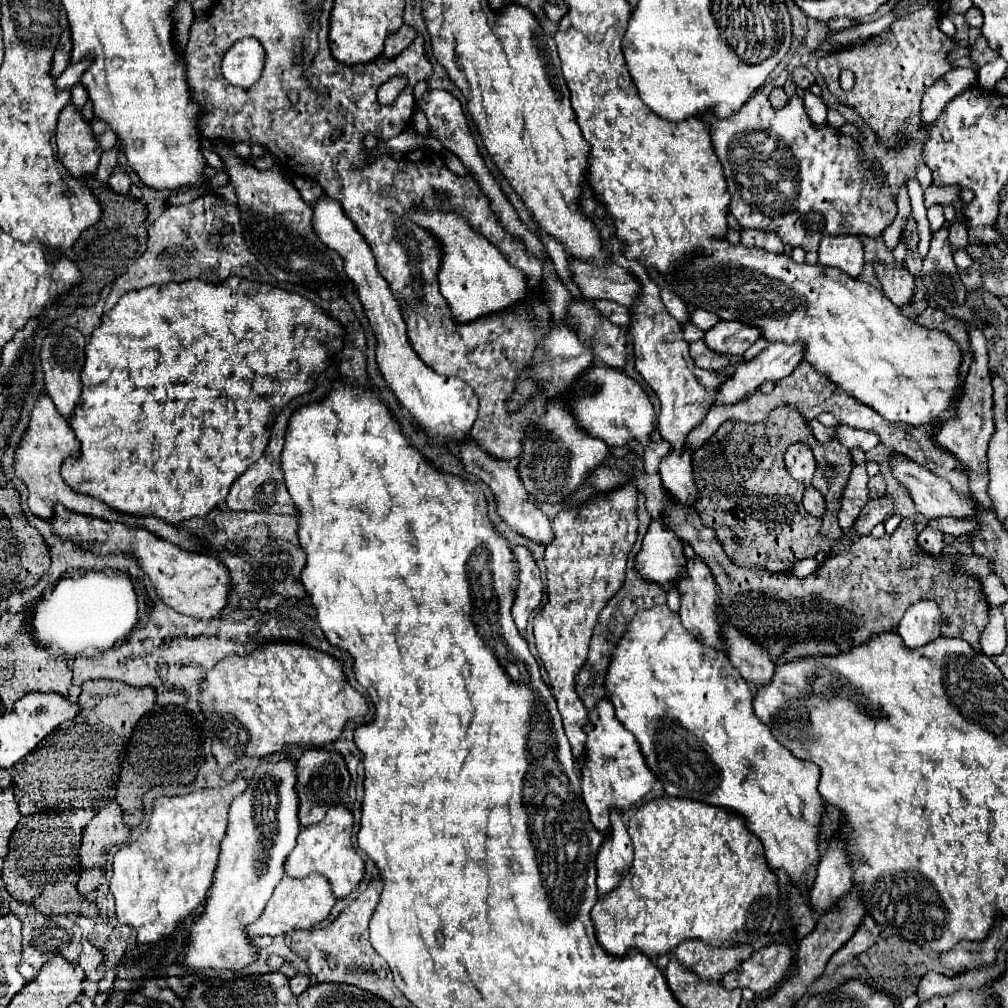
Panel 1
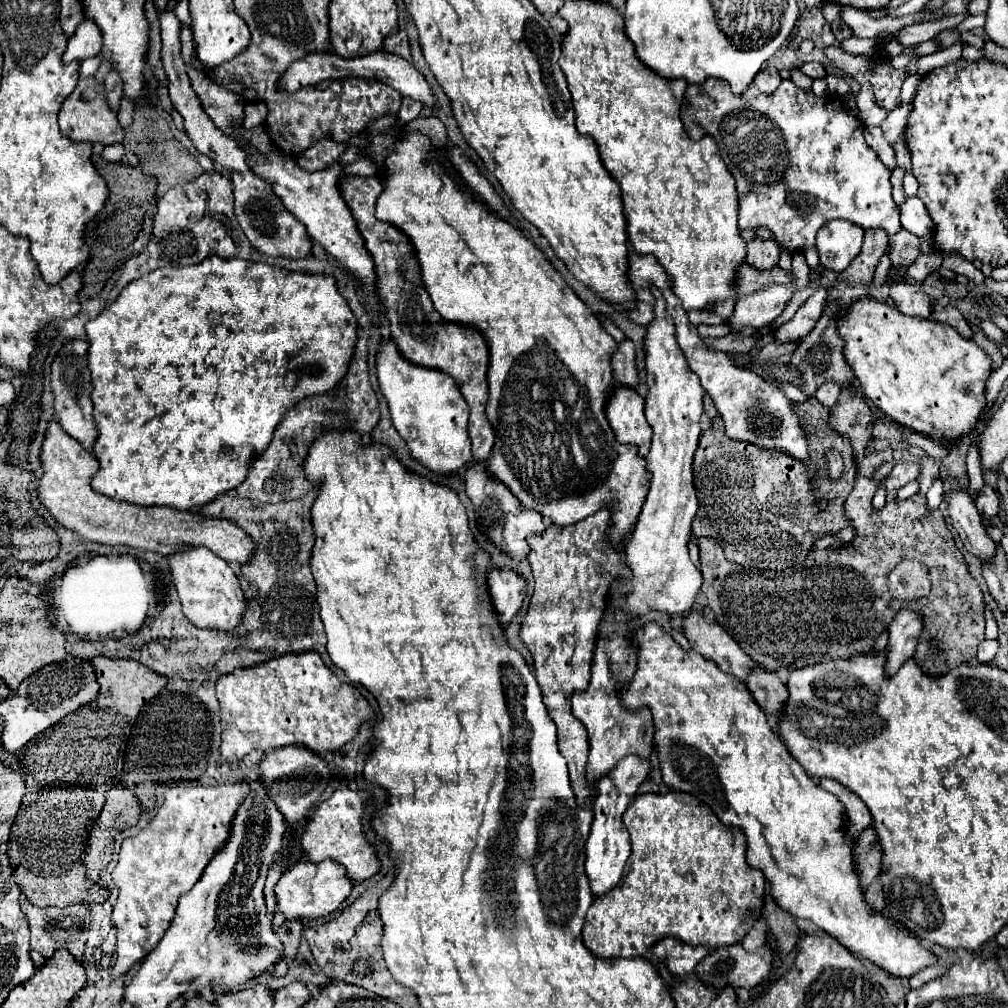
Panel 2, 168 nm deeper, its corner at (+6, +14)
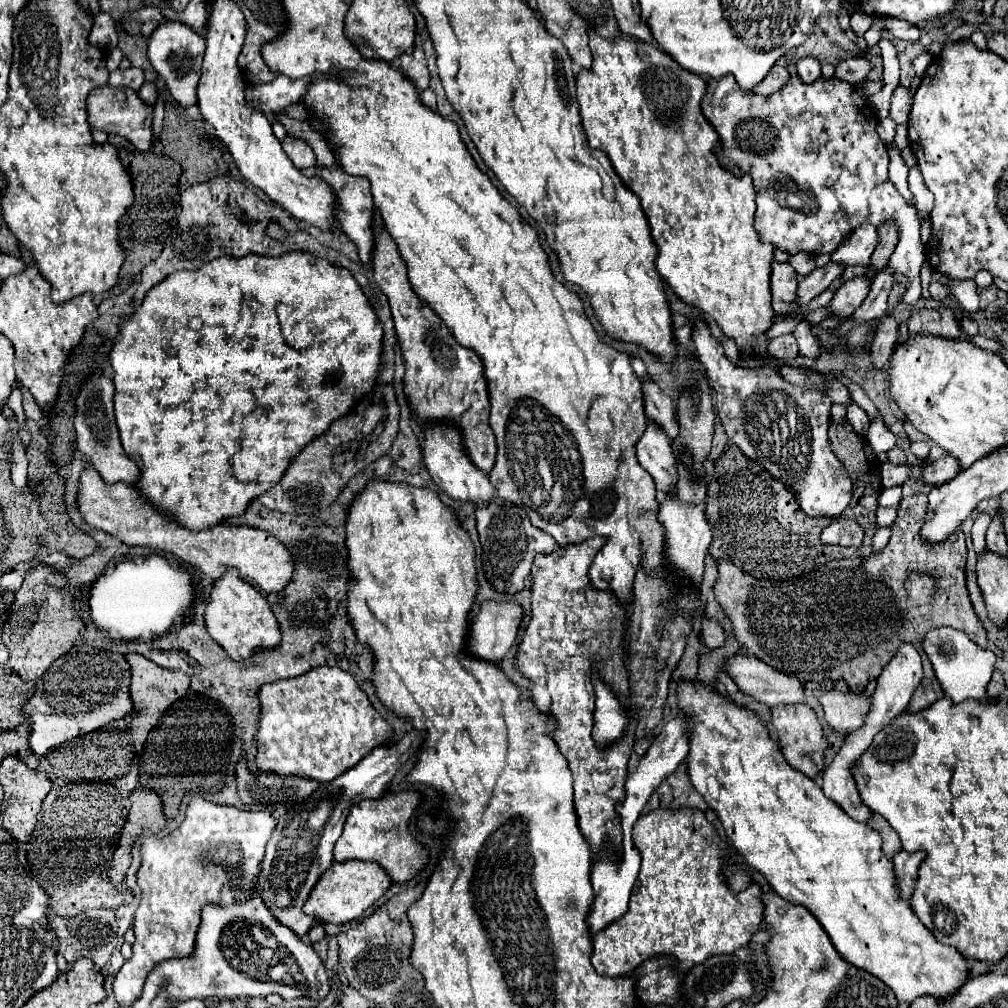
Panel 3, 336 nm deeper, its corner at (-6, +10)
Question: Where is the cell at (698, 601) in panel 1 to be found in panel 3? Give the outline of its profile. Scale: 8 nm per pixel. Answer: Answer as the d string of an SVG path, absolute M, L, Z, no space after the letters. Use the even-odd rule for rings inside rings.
M736 653L728 657L726 673L742 693L770 707L782 703L804 703L802 683L794 675L786 675L770 665L762 665L760 659L748 653Z

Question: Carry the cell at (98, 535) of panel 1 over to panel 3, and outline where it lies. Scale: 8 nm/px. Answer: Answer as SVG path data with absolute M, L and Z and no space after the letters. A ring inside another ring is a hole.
M228 569L220 579L212 583L204 621L206 621L208 635L216 643L220 643L226 649L226 653L236 661L248 659L256 649L274 649L280 643L278 621L268 601L256 587L242 581L236 569Z

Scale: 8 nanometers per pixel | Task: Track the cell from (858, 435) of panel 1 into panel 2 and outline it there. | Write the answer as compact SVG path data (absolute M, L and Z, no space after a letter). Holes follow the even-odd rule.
M984 487L976 499L976 509L980 511L982 515L982 523L986 527L990 527L990 519L998 515L998 507L1000 507L1000 501L998 501L998 495L992 487Z

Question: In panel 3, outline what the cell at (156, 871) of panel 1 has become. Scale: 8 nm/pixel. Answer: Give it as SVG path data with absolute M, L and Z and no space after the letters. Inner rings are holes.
M192 797L186 817L176 831L160 839L148 837L142 841L142 865L136 873L142 889L142 899L134 915L136 941L132 957L122 965L112 983L120 1007L132 1005L156 963L192 953L202 905L228 905L236 897L244 901L254 887L258 865L274 827L276 819L266 809L240 809Z

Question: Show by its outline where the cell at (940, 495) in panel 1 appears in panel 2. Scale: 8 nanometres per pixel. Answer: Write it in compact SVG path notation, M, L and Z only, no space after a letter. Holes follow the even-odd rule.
M956 489L950 493L950 519L968 553L978 557L980 563L988 563L996 553L996 543L988 537L980 513L966 491Z

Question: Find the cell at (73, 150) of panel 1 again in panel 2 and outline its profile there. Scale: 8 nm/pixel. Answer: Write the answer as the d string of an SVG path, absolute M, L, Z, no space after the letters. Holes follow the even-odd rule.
M82 77L74 89L74 93L64 101L60 111L60 131L66 133L72 141L100 141L102 145L122 143L124 139L124 127L118 123L116 111L106 103L104 95L104 83L96 81L94 77Z

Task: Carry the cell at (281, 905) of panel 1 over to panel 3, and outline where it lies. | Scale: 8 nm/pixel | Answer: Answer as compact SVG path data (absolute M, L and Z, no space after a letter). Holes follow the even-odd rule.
M344 861L330 865L322 875L320 881L314 885L312 893L308 895L308 901L304 903L304 913L312 913L318 921L324 923L348 923L354 919L360 919L360 915L378 901L392 881L384 873L384 869L376 863L364 863L364 861Z

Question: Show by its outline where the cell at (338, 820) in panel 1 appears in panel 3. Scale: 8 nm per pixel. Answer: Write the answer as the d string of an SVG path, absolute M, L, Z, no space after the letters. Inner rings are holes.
M416 791L386 793L376 801L358 801L348 813L344 831L334 845L334 861L376 861L392 881L410 881L428 861L428 851L420 847L408 831L408 821L418 801L420 795Z

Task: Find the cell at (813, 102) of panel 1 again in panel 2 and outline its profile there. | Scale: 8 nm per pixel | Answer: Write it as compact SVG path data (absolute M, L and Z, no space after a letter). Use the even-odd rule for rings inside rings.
M798 67L790 69L790 79L792 79L794 85L800 87L800 89L810 89L810 87L812 87L812 79L810 79L808 75L804 75Z

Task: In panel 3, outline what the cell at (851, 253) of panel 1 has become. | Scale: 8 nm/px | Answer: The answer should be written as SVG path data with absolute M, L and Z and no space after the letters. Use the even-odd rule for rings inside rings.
M860 225L832 253L832 263L838 263L842 267L848 267L848 265L866 267L870 263L870 255L874 253L876 245L878 245L876 227L874 225Z

